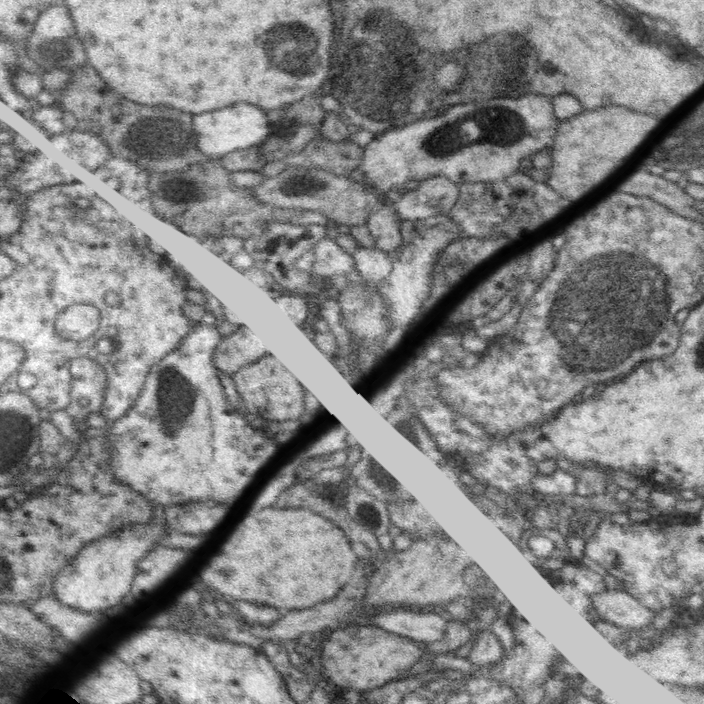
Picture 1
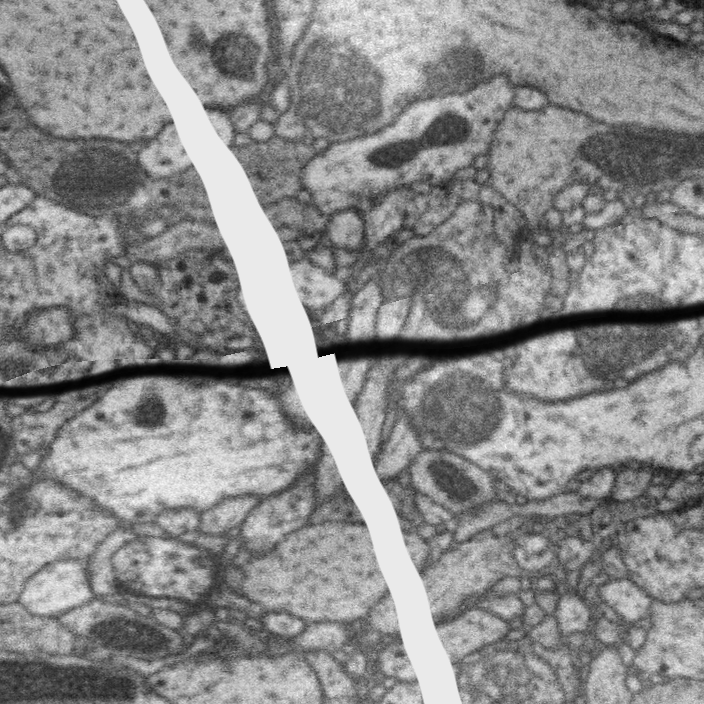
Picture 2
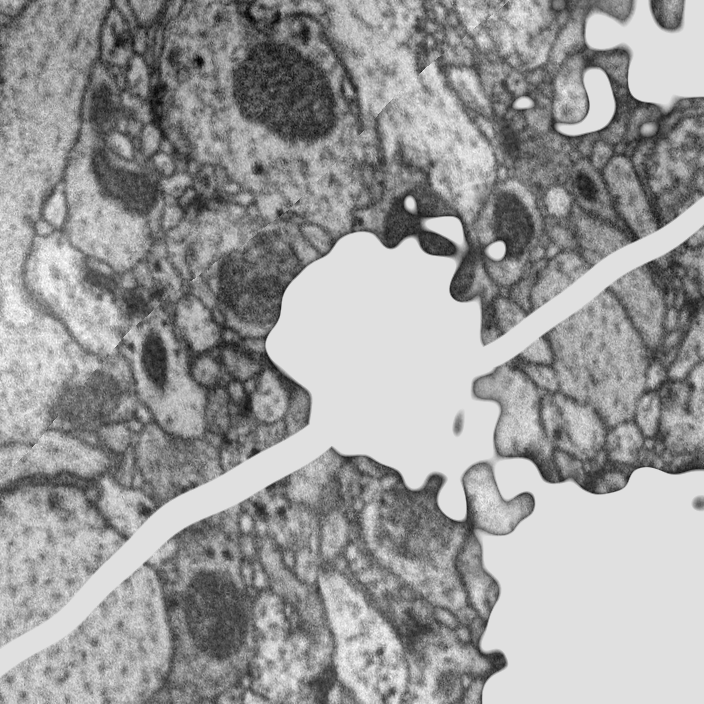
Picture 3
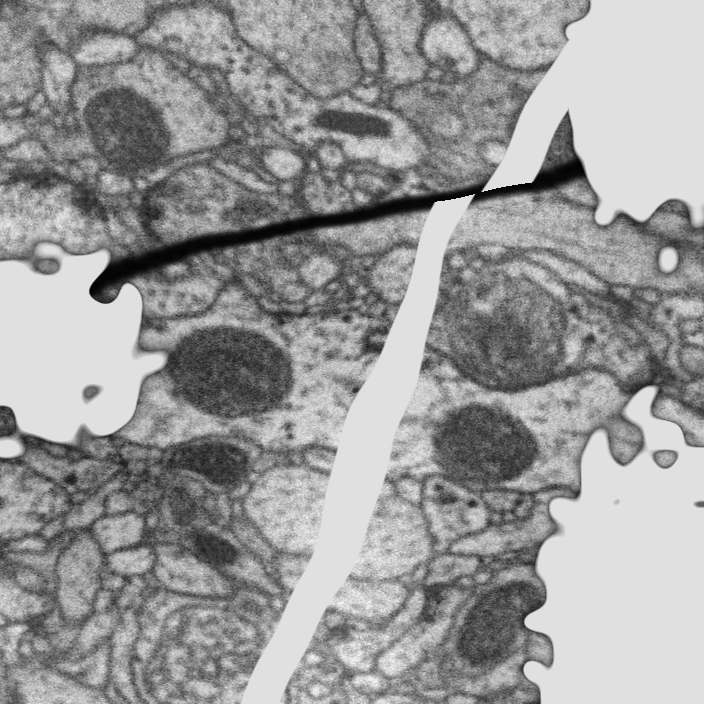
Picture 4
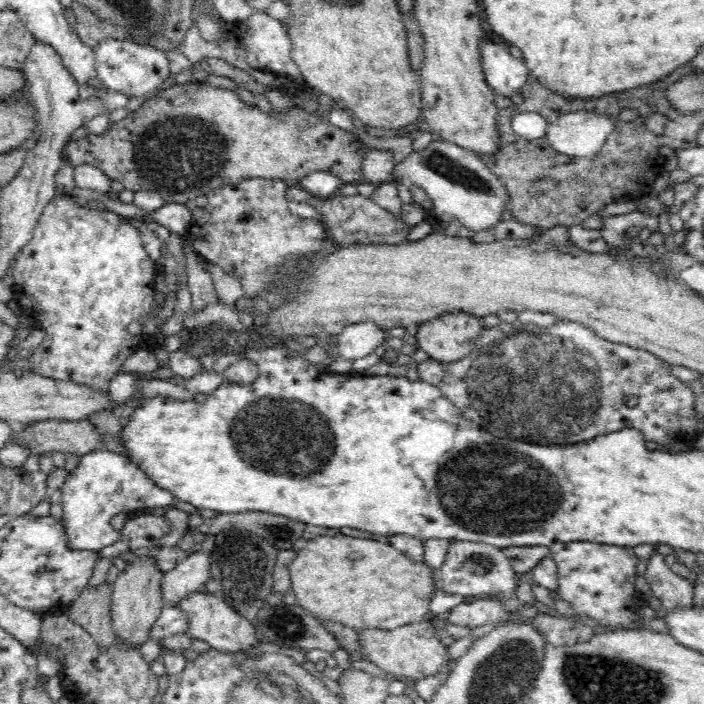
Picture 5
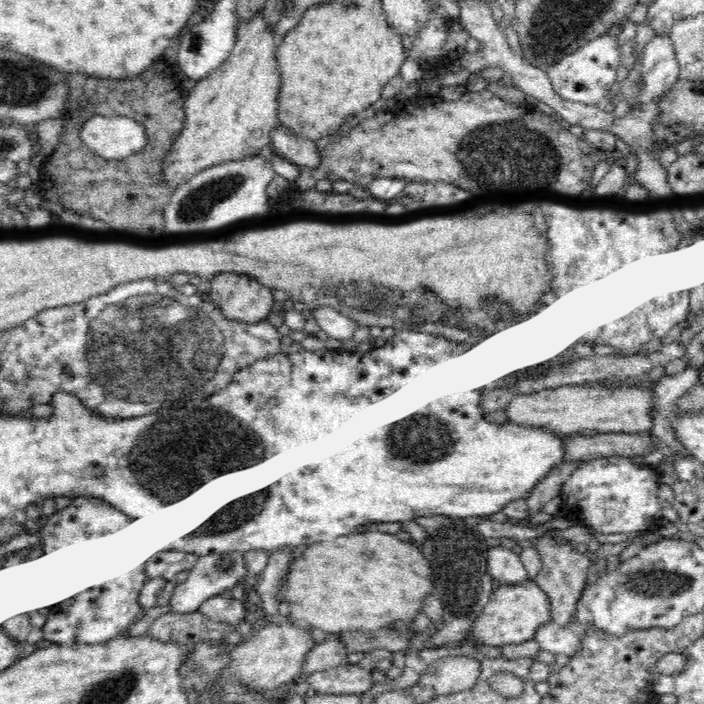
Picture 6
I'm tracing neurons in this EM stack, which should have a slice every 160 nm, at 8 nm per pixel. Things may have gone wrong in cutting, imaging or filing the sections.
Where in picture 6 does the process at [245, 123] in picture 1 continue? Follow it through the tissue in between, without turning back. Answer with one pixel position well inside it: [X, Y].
[202, 49]

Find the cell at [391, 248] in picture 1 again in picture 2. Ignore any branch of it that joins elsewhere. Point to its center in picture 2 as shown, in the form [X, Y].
[348, 230]

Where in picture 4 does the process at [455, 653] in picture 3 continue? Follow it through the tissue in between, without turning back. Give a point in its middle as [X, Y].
[672, 308]

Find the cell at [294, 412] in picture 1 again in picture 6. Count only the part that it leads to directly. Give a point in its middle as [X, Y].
[242, 299]

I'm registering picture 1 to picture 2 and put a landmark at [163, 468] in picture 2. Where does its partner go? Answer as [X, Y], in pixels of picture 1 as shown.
[178, 477]

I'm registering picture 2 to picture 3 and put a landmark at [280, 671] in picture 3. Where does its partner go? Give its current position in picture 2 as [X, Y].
[26, 235]

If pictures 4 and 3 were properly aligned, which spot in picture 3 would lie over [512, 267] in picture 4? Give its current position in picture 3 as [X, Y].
[370, 542]

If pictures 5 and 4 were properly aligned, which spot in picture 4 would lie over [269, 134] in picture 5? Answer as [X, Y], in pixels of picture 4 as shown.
[222, 101]

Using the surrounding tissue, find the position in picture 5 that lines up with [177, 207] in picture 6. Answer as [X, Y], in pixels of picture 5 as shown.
[521, 199]

